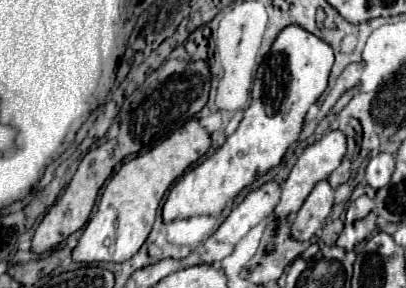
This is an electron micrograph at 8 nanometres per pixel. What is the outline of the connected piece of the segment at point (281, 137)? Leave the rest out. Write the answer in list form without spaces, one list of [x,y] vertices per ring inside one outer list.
[[[299,26],[283,28],[257,70],[251,104],[245,110],[239,128],[211,158],[191,168],[175,182],[163,204],[163,222],[169,224],[173,220],[185,220],[201,214],[217,216],[225,204],[257,176],[277,166],[287,148],[299,138],[309,106],[325,92],[331,66],[333,50],[329,44]]]

